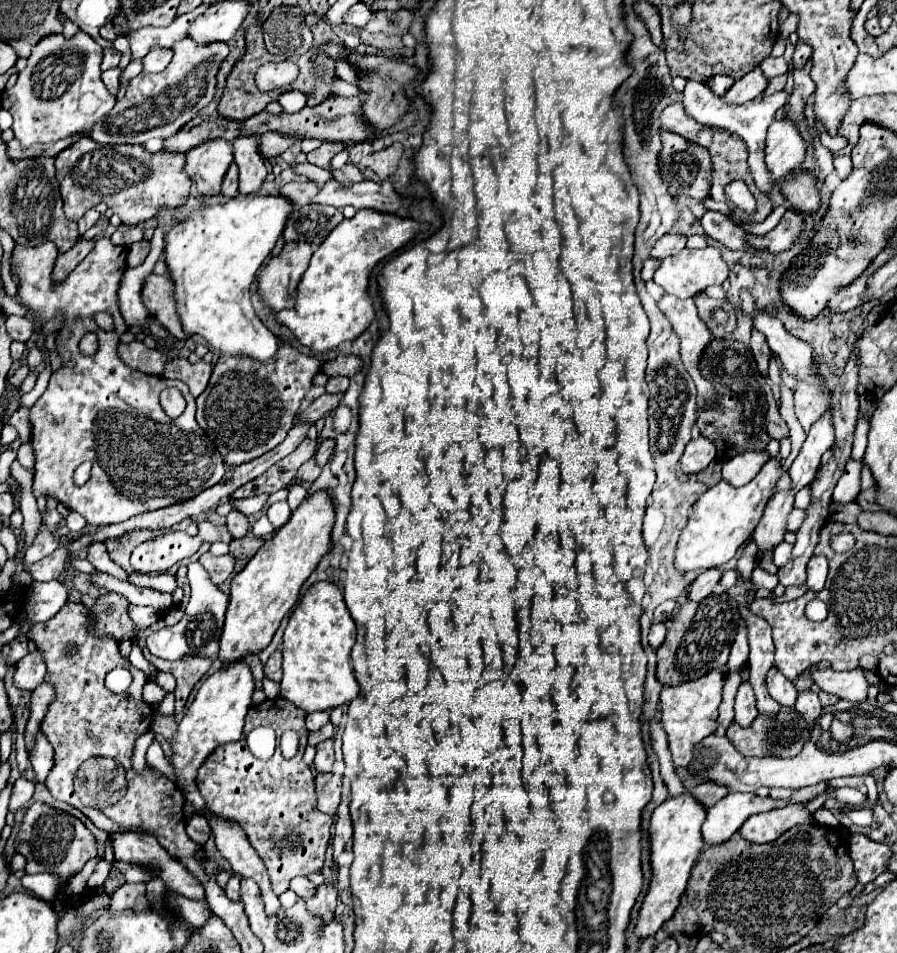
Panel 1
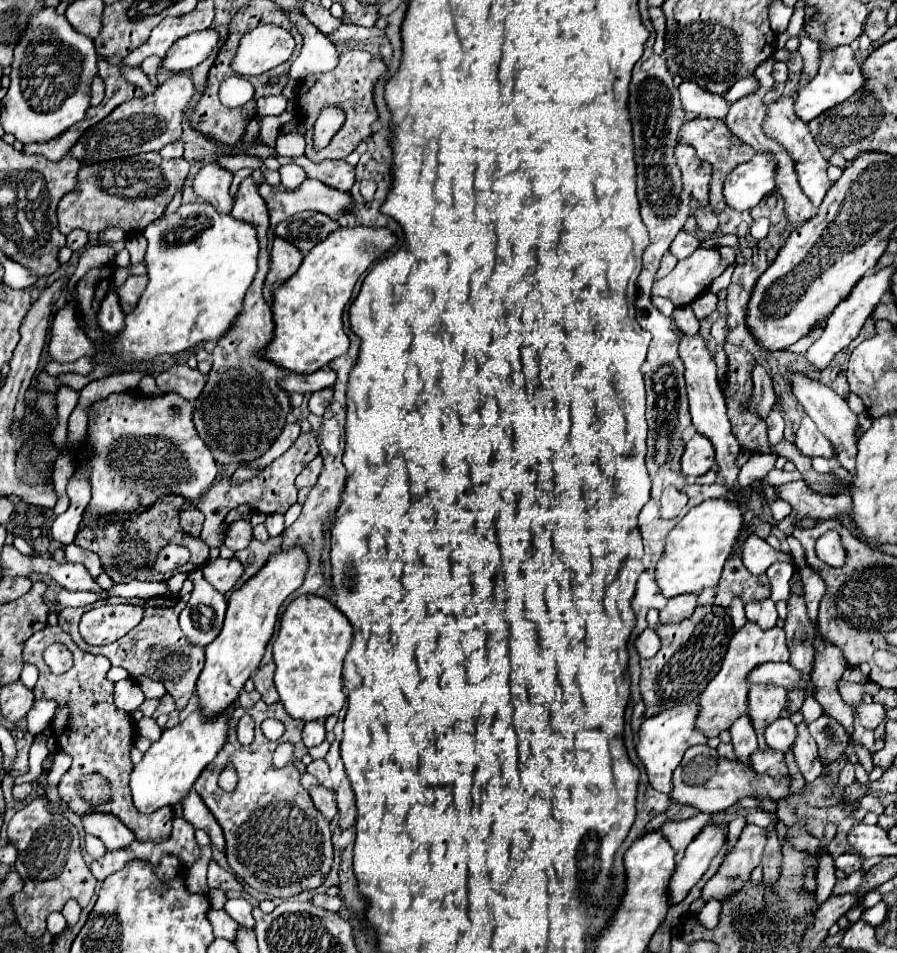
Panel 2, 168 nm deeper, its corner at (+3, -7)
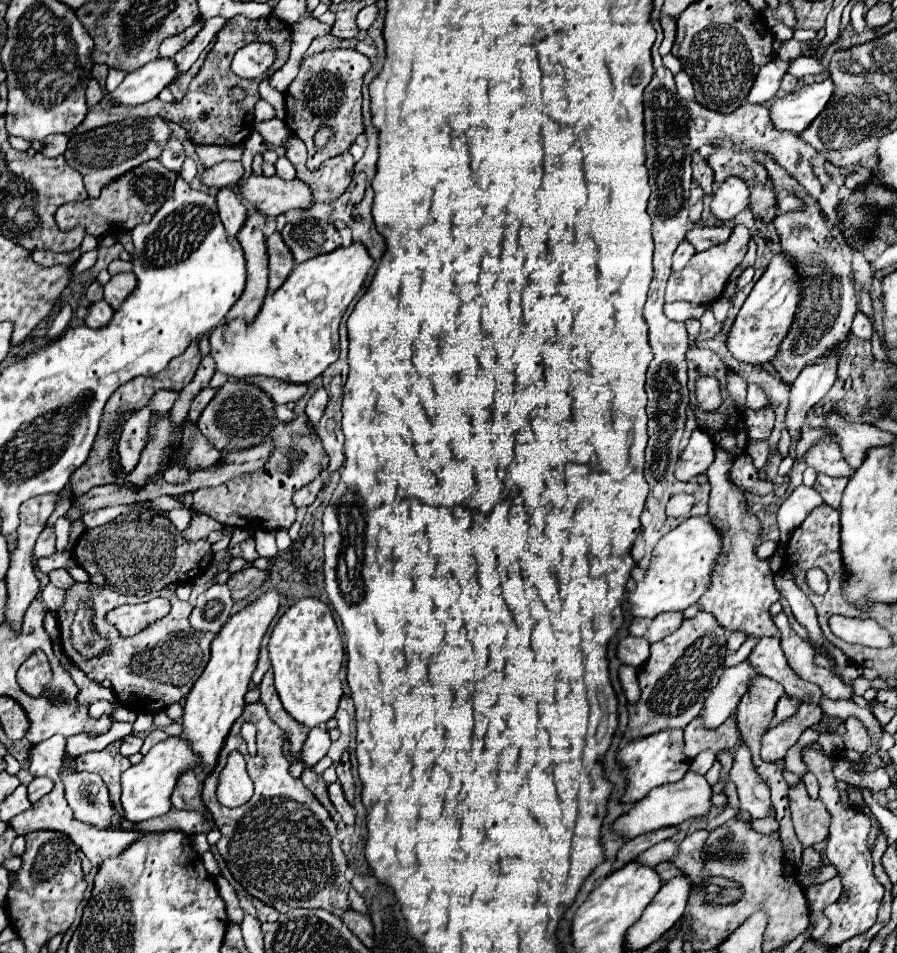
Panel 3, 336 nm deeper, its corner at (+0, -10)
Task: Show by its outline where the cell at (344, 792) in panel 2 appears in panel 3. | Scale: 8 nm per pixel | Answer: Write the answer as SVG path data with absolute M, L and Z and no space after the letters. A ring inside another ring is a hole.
M349 752L343 754L343 758L339 760L339 766L337 766L337 778L339 778L339 784L345 792L345 798L349 800L349 804L353 804L353 798L355 798L355 784L353 784L353 776L351 776L351 764L349 764Z

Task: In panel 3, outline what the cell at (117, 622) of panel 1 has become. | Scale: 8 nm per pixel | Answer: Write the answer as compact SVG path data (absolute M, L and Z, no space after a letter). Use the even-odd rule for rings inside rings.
M75 584L71 590L67 590L67 602L57 612L61 644L73 664L77 664L95 682L103 682L105 678L109 678L113 682L117 700L123 706L133 708L135 712L159 712L161 708L181 702L191 692L193 684L209 662L209 644L213 640L213 634L197 632L191 628L189 614L193 606L189 602L181 602L173 592L167 592L167 596L171 596L171 612L143 632L135 634L133 638L121 638L115 628L111 628L111 624L107 624L107 620L103 618L103 626L95 626L95 632L109 640L109 652L97 658L83 658L71 644L71 624L77 606L83 602L85 596L95 592L97 588L93 584Z

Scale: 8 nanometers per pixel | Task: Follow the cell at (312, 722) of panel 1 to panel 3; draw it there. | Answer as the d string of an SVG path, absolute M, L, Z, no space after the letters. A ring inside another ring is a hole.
M311 728L309 734L307 734L307 740L303 742L303 748L301 748L301 758L307 766L313 766L317 764L325 754L327 754L327 748L329 748L331 740L329 740L329 732L327 730L321 730L321 728Z

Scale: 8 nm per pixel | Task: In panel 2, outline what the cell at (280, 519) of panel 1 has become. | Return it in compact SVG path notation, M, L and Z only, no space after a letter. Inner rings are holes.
M268 515L266 517L266 529L270 533L270 537L278 537L284 531L284 515Z

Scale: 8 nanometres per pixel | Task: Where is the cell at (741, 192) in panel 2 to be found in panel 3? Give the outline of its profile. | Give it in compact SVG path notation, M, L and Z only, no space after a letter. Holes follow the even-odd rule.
M729 176L723 184L719 184L717 192L713 194L713 202L709 212L719 220L735 218L739 212L749 208L751 190L747 182L739 176Z

